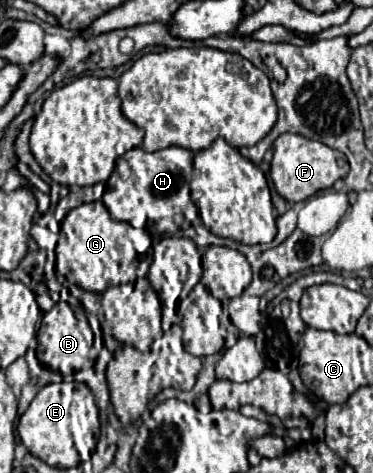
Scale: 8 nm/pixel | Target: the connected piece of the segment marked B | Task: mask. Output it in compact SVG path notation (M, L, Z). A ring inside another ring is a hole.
M59 301L54 304L50 312L44 314L40 330L37 331L38 347L36 356L38 360L48 366L50 370L60 372L62 376L72 376L78 370L86 370L94 366L94 360L90 358L89 352L93 343L93 332L90 328L84 311L79 311L79 318L67 302Z

